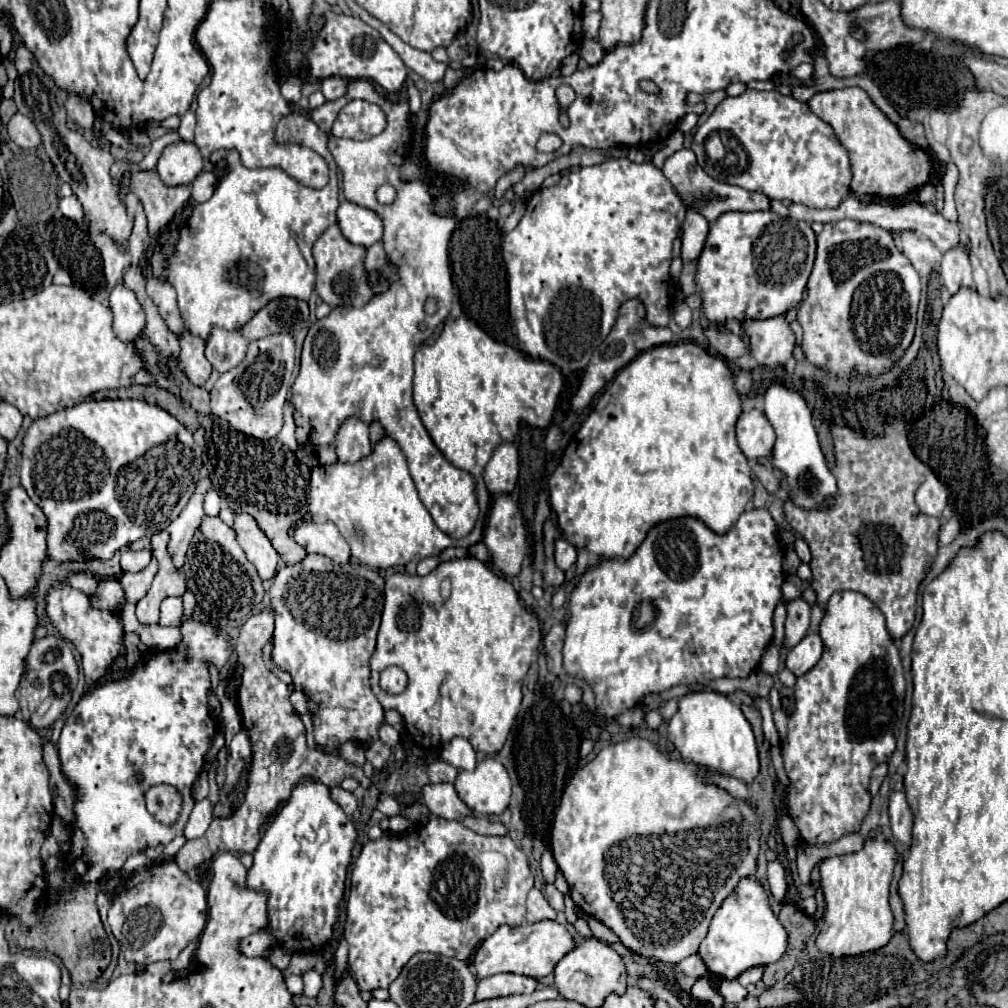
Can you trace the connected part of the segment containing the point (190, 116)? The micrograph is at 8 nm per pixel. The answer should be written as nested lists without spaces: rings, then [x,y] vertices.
[[[188,110],[188,112],[182,116],[180,128],[178,128],[180,138],[186,140],[186,142],[192,142],[192,140],[194,140],[194,128],[196,128],[196,114],[194,114],[192,110]]]

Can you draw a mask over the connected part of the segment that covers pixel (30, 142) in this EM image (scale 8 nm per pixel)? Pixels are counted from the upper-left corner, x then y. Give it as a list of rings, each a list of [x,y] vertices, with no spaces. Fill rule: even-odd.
[[[20,112],[14,114],[12,120],[8,122],[8,136],[16,146],[20,146],[24,150],[32,150],[42,144],[42,136],[36,130],[34,122]]]

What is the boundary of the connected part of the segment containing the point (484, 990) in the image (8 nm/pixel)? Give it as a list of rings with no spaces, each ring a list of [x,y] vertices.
[[[494,974],[490,978],[480,978],[476,988],[476,1000],[500,998],[510,994],[530,994],[536,990],[536,980],[518,974]]]

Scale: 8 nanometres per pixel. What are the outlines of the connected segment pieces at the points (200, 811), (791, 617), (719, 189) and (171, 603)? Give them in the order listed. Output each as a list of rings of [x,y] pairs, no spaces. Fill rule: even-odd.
[[[202,800],[202,802],[196,802],[194,804],[194,810],[188,818],[188,824],[184,828],[184,838],[186,840],[192,840],[192,838],[202,838],[208,830],[212,822],[212,804],[210,800]]]
[[[796,598],[786,604],[788,618],[786,618],[786,646],[796,646],[808,632],[810,626],[810,606],[804,598]]]
[[[682,148],[682,150],[674,152],[670,158],[666,158],[664,160],[664,166],[662,166],[662,174],[672,182],[676,194],[684,202],[684,208],[700,210],[700,214],[704,214],[704,218],[708,222],[716,220],[720,214],[730,212],[730,210],[752,212],[752,210],[768,210],[770,208],[770,200],[764,194],[748,192],[748,190],[744,190],[740,186],[732,186],[732,184],[726,184],[726,182],[718,182],[712,176],[708,176],[700,168],[700,164],[696,162],[696,156],[692,154],[690,148]]]
[[[168,598],[162,602],[162,608],[160,608],[160,624],[162,626],[180,626],[182,616],[184,616],[182,598]]]

